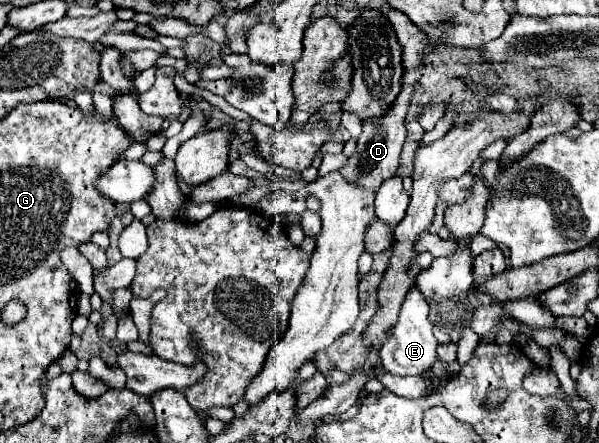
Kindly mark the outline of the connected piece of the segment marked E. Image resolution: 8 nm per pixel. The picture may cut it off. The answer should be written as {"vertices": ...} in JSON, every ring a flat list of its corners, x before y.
{"vertices":[[413,289,401,307,399,321,391,329,387,343,379,349,381,363,389,373,393,373,393,375,423,375,437,361,437,345,439,343,433,335,433,323,427,319,427,313,429,313,427,301,423,301,423,295,419,293,419,289]]}

